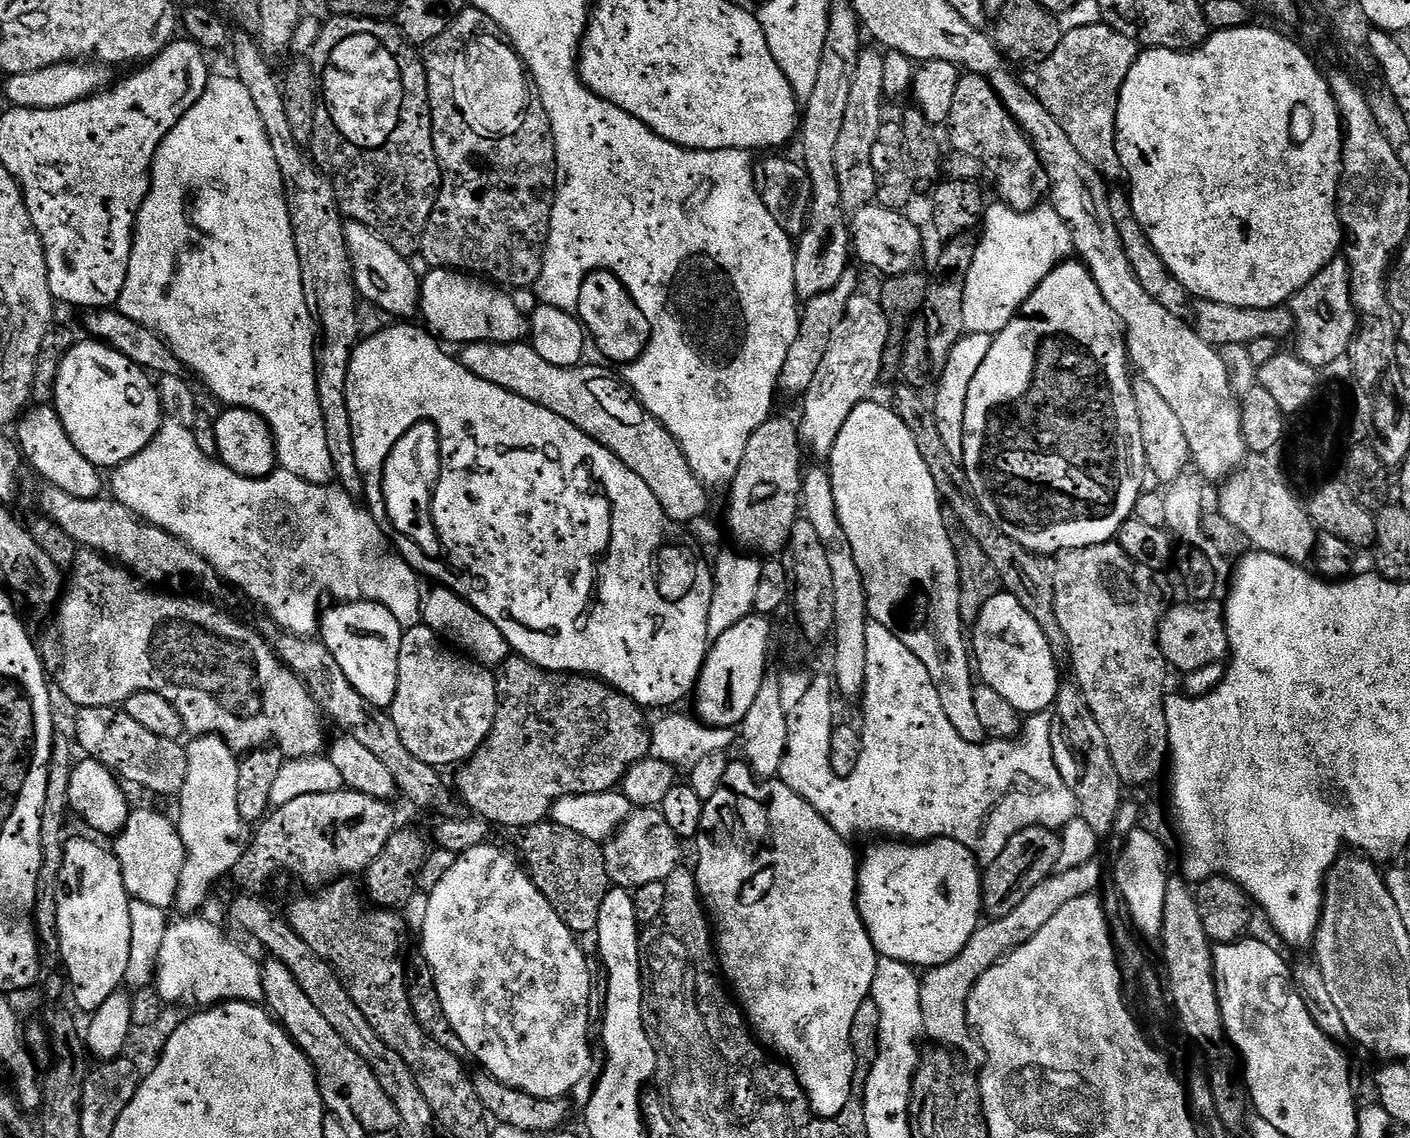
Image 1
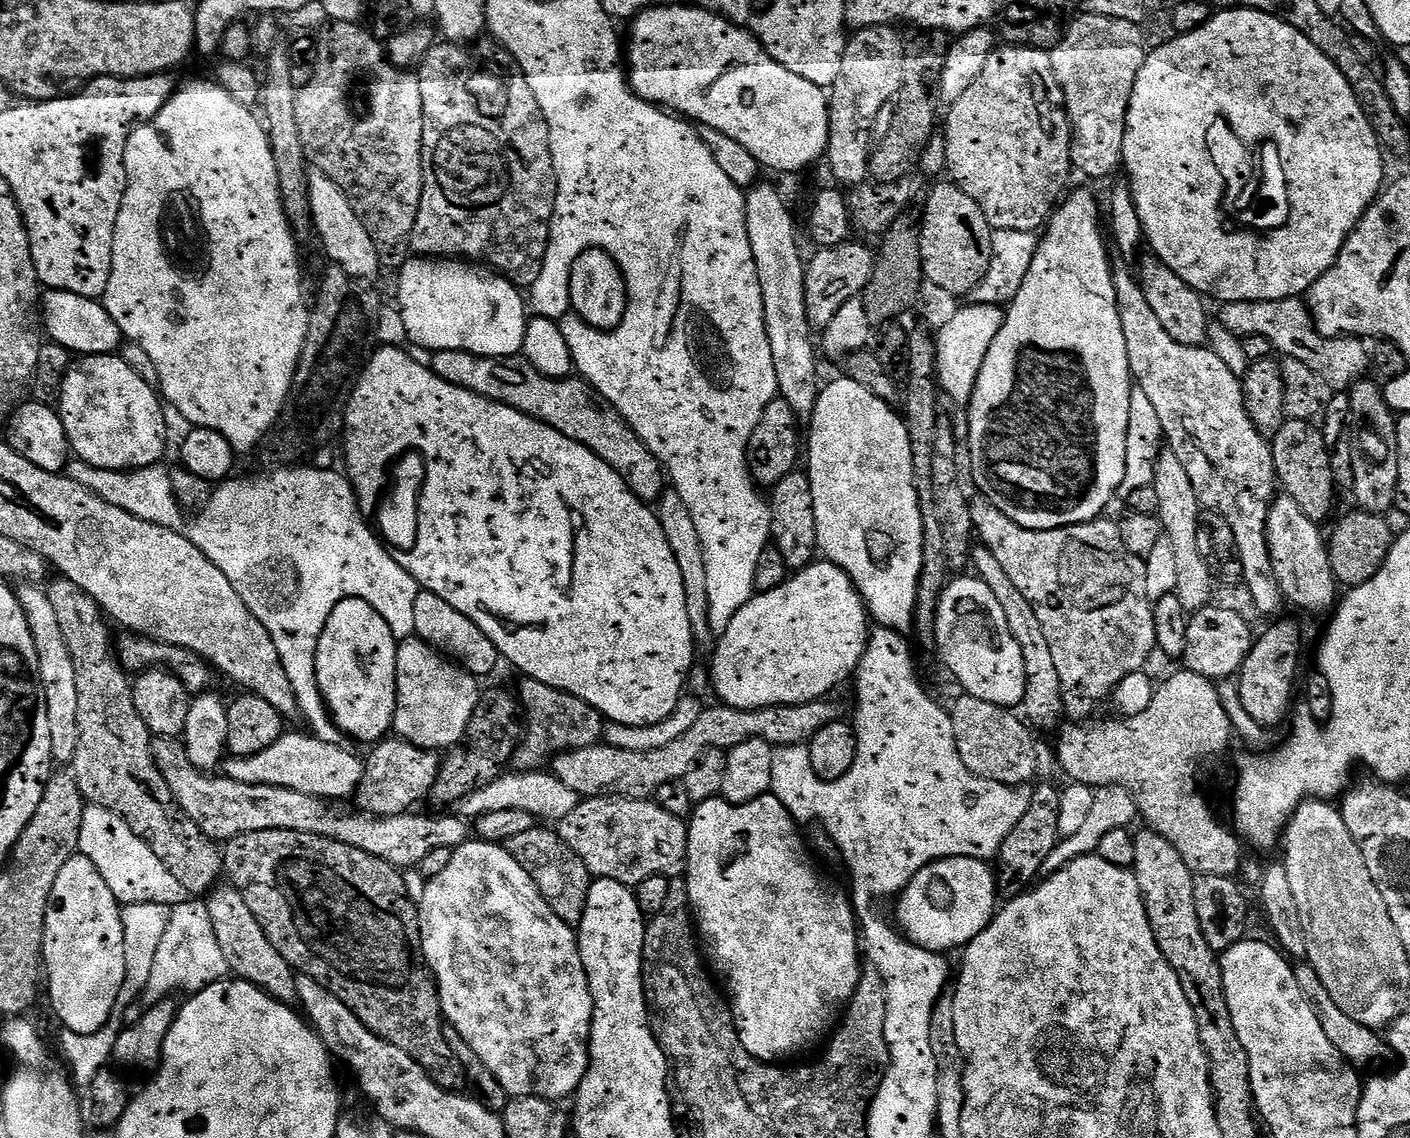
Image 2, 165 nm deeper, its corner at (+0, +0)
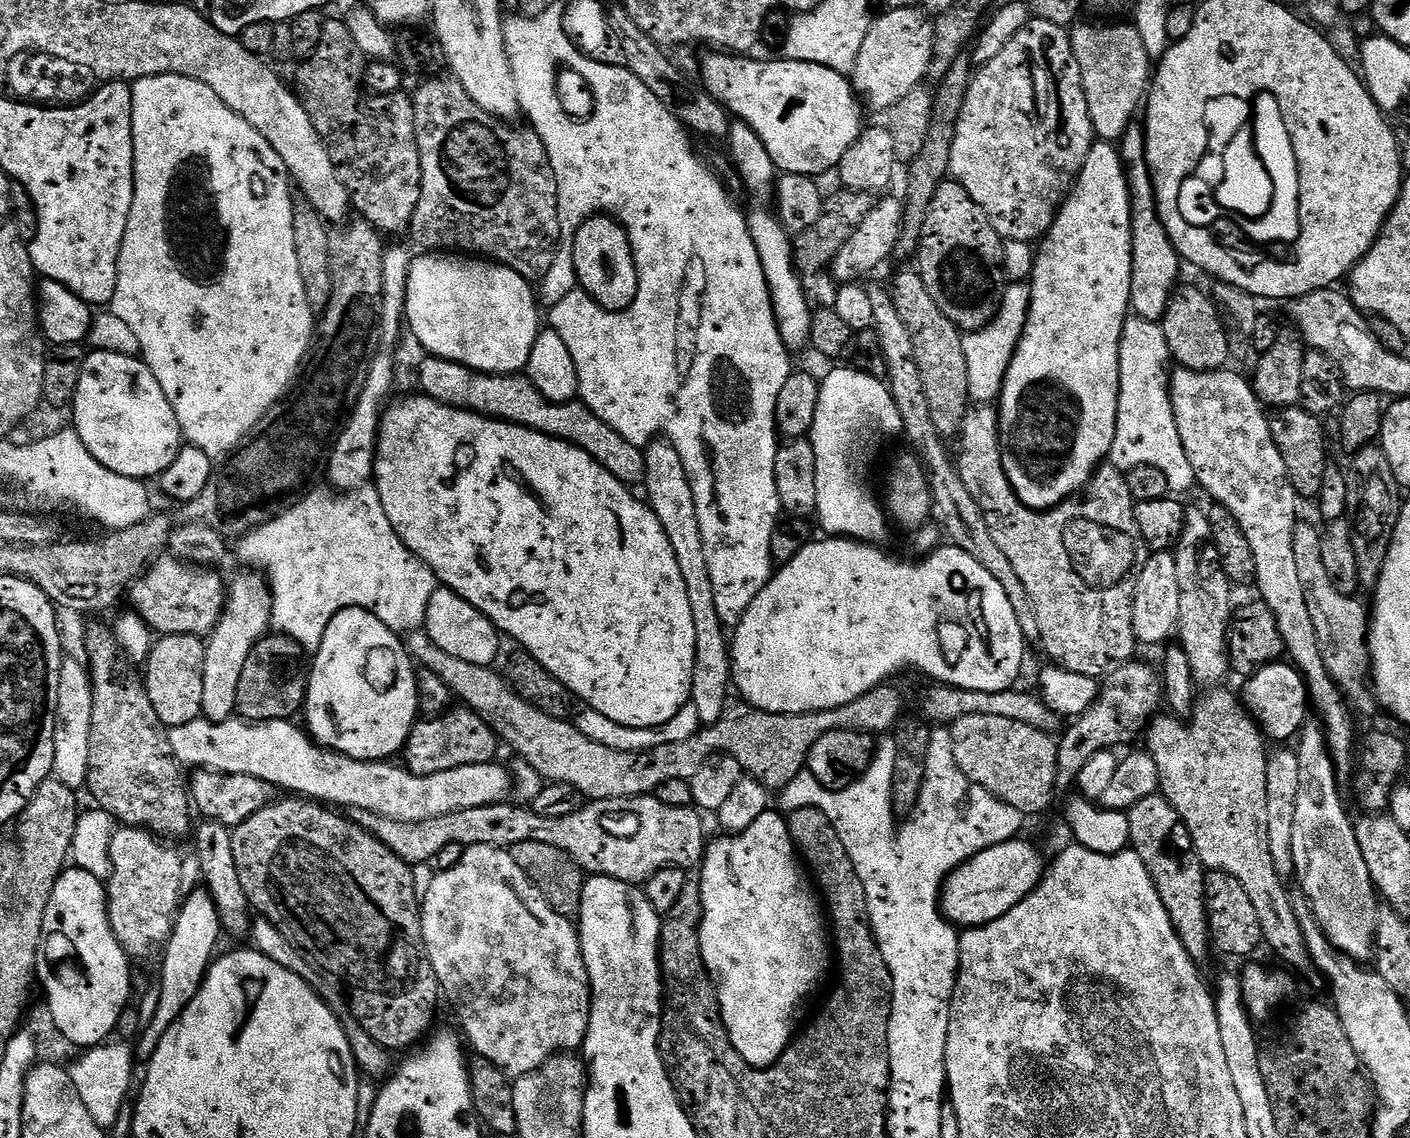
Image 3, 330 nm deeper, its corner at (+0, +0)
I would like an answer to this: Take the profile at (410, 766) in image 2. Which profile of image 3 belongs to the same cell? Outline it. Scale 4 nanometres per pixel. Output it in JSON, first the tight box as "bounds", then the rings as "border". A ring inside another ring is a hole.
{"bounds":[402,706,498,776],"border":[[[452,706],[441,715],[421,719],[408,735],[402,753],[403,767],[425,776],[442,774],[442,770],[458,770],[458,766],[490,764],[497,759],[498,734],[471,708]]]}

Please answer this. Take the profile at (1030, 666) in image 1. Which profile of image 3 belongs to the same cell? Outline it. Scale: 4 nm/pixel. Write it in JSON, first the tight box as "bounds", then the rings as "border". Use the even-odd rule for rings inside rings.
{"bounds":[730,538,1026,714],"border":[[[847,538],[813,539],[788,564],[783,565],[760,591],[758,598],[748,604],[746,614],[740,623],[735,625],[730,636],[730,655],[732,657],[732,684],[741,692],[743,703],[753,704],[767,712],[778,714],[802,714],[803,712],[821,712],[834,710],[838,706],[846,706],[846,702],[854,702],[854,698],[862,698],[871,688],[885,683],[888,676],[896,676],[907,668],[913,668],[924,676],[929,676],[936,684],[948,684],[951,688],[962,690],[982,690],[983,692],[1007,692],[1020,676],[1020,667],[1024,664],[1024,647],[1026,641],[1024,631],[1020,628],[1018,618],[1014,614],[1014,606],[1010,606],[1010,598],[1006,598],[1006,590],[1002,590],[1002,582],[997,582],[994,574],[986,570],[966,550],[955,546],[940,548],[929,554],[925,560],[911,564],[908,560],[895,560],[874,544],[861,544],[859,540]]]}

